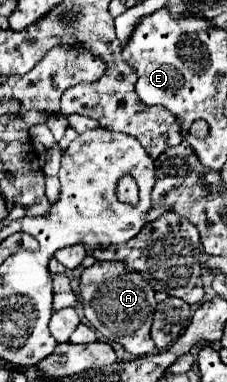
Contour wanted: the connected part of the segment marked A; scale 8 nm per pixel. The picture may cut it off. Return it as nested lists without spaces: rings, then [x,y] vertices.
[[[96,261],[92,267],[82,271],[80,277],[80,299],[84,307],[84,317],[90,325],[106,339],[120,343],[134,357],[142,357],[154,351],[154,341],[150,337],[152,317],[154,317],[154,289],[138,271],[130,271],[118,261]]]

